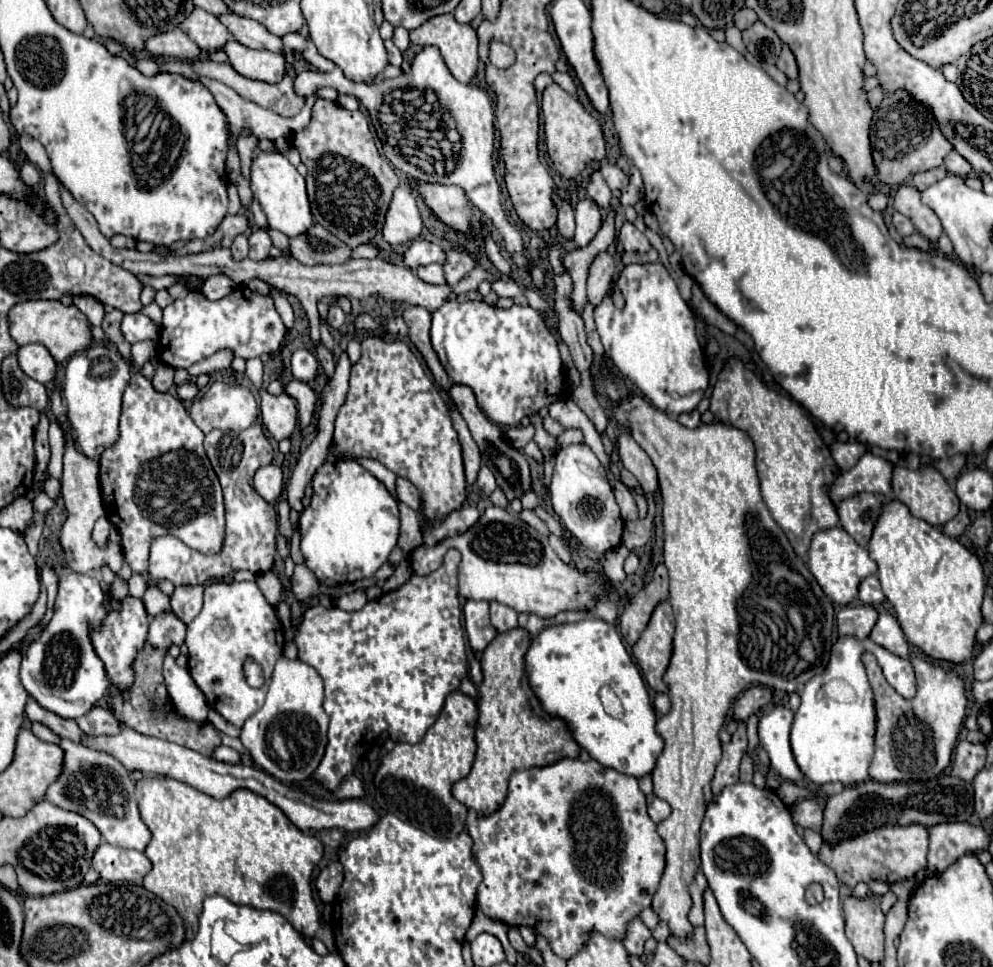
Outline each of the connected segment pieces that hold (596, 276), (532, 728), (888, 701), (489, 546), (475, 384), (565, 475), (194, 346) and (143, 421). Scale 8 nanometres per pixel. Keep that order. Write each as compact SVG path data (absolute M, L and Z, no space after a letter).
M599 253L595 257L595 263L591 265L587 281L587 299L593 307L597 307L603 301L605 293L611 287L613 275L615 275L615 259L609 253Z
M515 629L507 635L497 635L483 651L481 669L483 681L477 687L477 727L475 727L475 763L471 773L453 785L453 797L479 815L489 815L503 805L507 797L507 783L511 771L553 765L565 757L577 757L579 745L571 737L571 731L561 719L553 719L543 713L535 699L527 673L525 673L525 651L531 639L527 631Z
M869 653L863 655L877 709L875 757L869 767L869 777L881 783L923 781L939 775L951 763L953 747L965 721L967 695L963 679L953 671L945 671L939 663L921 659L921 655L911 653L909 661L917 675L917 693L905 699L885 681L875 657Z
M503 507L485 509L485 513L479 517L479 521L461 535L455 535L451 539L443 539L435 545L419 545L409 555L413 573L421 575L421 577L429 575L433 571L431 565L441 565L441 553L445 553L451 547L459 549L461 555L463 555L461 565L459 565L459 595L465 597L465 599L475 599L475 601L481 601L481 599L499 601L503 605L513 607L517 613L533 613L533 615L539 615L539 617L555 617L559 611L565 611L565 609L571 609L571 611L589 609L599 599L601 591L609 589L603 583L599 573L581 571L581 569L573 569L569 565L565 565L555 555L555 551L549 547L547 537L537 533L533 527L529 527L525 521L521 521L515 513L511 513L509 509L503 509Z
M447 301L433 313L431 345L453 383L471 387L479 409L499 425L517 425L523 417L567 397L565 369L559 357L557 341L545 327L539 313L531 307L513 305L511 309L491 307L485 301Z
M569 445L557 455L557 465L549 485L551 503L563 527L595 553L605 553L621 545L623 519L615 503L607 471L597 455L585 445Z
M239 287L219 301L209 301L201 291L189 291L185 299L177 299L163 309L157 357L161 363L165 363L173 369L177 369L177 367L187 369L193 363L199 363L201 359L211 357L219 349L233 349L237 357L251 359L251 357L261 357L263 353L275 353L283 343L283 335L285 335L285 325L281 323L281 317L277 315L273 301L267 295L255 293L247 287Z
M141 373L131 375L123 391L119 439L101 453L99 481L101 481L107 519L121 533L123 561L131 567L133 573L147 575L147 563L149 563L147 555L151 539L159 535L175 535L185 545L207 555L217 553L219 547L223 545L223 531L225 531L223 493L219 479L203 449L203 431L195 427L195 423L191 421L183 403L177 397L169 393L157 393L151 387L151 381L145 379Z

